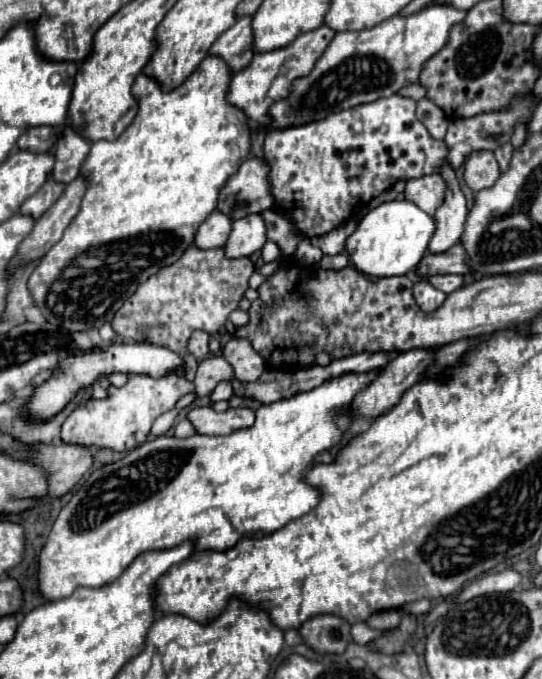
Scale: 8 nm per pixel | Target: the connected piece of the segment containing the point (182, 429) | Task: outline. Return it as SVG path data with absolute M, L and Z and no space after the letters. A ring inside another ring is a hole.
M179 418L179 422L175 424L175 436L177 438L187 438L187 436L193 436L195 434L195 428L191 426L191 422L187 418Z

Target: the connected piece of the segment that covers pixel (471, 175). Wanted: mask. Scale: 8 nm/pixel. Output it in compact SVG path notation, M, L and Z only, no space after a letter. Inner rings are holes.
M481 150L473 152L465 162L465 182L473 192L481 192L483 188L491 188L499 180L501 172L493 152Z

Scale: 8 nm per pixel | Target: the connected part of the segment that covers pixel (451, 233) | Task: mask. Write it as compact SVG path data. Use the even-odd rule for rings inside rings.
M447 164L441 166L441 176L449 182L449 190L445 196L443 206L435 214L435 224L437 230L429 242L429 252L439 254L447 252L447 248L455 246L461 240L463 228L465 228L465 218L467 218L467 206L465 206L465 196L459 190L455 170L449 168Z

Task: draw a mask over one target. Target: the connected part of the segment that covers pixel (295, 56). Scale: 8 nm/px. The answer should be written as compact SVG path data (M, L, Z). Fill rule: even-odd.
M323 24L311 32L299 34L291 44L287 44L283 48L255 54L255 58L251 60L251 64L247 68L233 74L227 100L231 104L239 106L241 110L245 110L245 114L251 122L269 126L273 122L271 114L269 114L271 104L275 104L291 94L293 80L311 74L311 68L315 68L315 60L319 60L319 56L323 56L323 52L327 50L327 44L331 44L333 38L335 38L335 30L331 30L329 26Z

